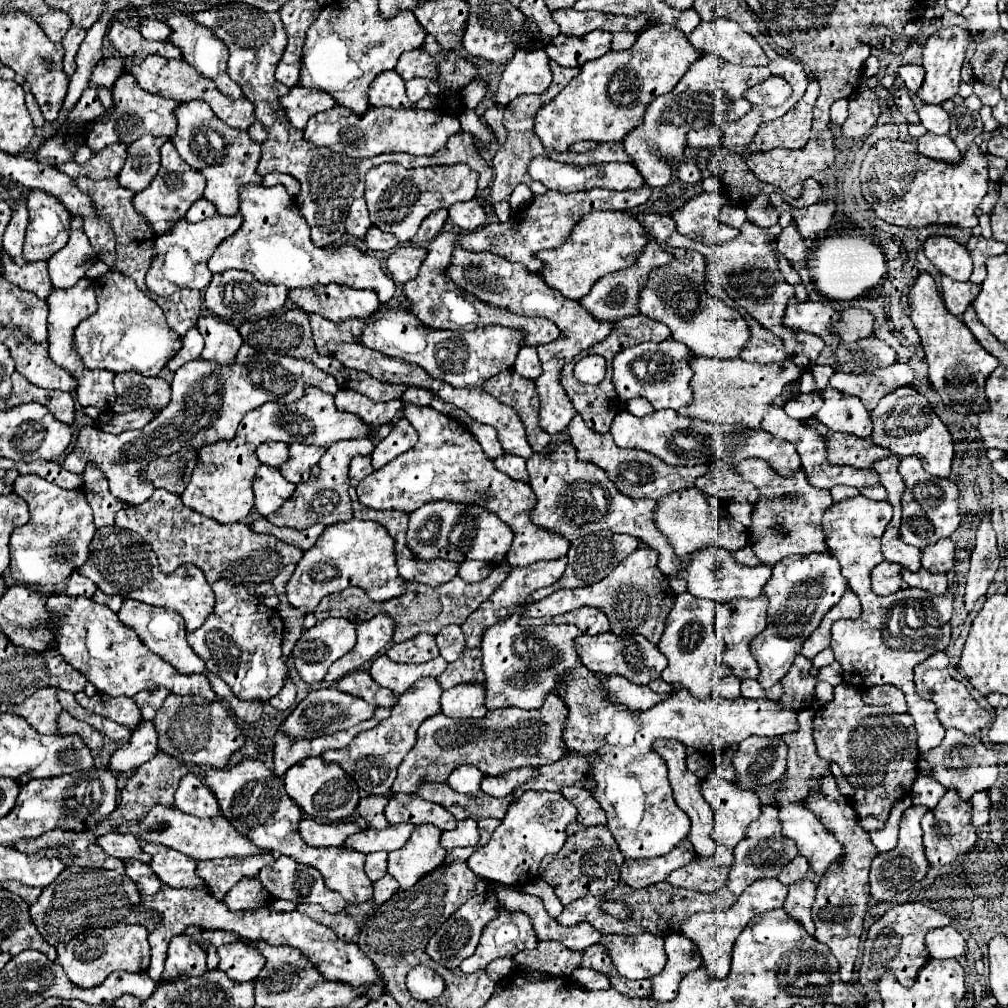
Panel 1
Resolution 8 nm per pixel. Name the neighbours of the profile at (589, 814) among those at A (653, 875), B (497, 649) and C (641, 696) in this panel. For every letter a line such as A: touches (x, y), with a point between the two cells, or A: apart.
A: apart
B: touches (600, 806)
C: apart

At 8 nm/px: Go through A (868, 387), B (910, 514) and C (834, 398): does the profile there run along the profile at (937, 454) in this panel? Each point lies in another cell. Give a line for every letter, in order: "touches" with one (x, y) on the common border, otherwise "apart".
A: touches (888, 394)
B: touches (923, 467)
C: touches (872, 424)

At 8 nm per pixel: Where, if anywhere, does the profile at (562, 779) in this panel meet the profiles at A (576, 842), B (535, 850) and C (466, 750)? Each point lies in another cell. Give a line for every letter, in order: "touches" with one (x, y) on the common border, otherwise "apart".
A: apart
B: touches (535, 789)
C: touches (554, 762)

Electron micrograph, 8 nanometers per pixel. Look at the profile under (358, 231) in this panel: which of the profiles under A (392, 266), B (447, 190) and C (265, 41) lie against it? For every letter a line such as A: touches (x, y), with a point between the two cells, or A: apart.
A: apart
B: touches (368, 211)
C: touches (348, 211)

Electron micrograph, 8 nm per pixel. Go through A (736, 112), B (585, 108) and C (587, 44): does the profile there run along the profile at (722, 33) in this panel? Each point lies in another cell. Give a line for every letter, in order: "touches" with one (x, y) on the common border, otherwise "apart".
A: touches (732, 62)
B: touches (692, 44)
C: apart

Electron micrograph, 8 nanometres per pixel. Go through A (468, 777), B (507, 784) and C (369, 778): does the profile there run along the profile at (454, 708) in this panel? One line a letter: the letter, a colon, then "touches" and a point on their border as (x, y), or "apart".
A: apart
B: apart
C: touches (440, 701)

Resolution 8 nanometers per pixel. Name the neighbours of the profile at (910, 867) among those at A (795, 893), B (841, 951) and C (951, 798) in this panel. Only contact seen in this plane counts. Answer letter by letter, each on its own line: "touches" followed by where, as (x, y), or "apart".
A: apart
B: touches (868, 877)
C: touches (922, 839)

